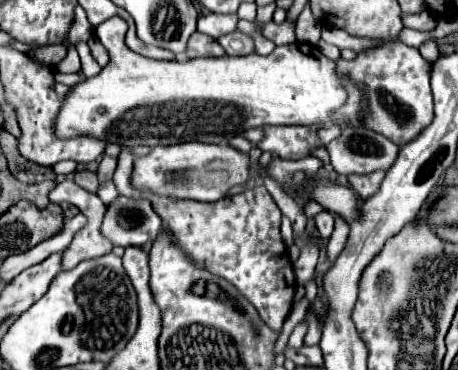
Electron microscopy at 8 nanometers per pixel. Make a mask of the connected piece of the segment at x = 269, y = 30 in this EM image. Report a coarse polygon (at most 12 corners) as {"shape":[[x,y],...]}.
{"shape":[[271,21],[263,35],[273,43],[295,43],[295,23]]}

